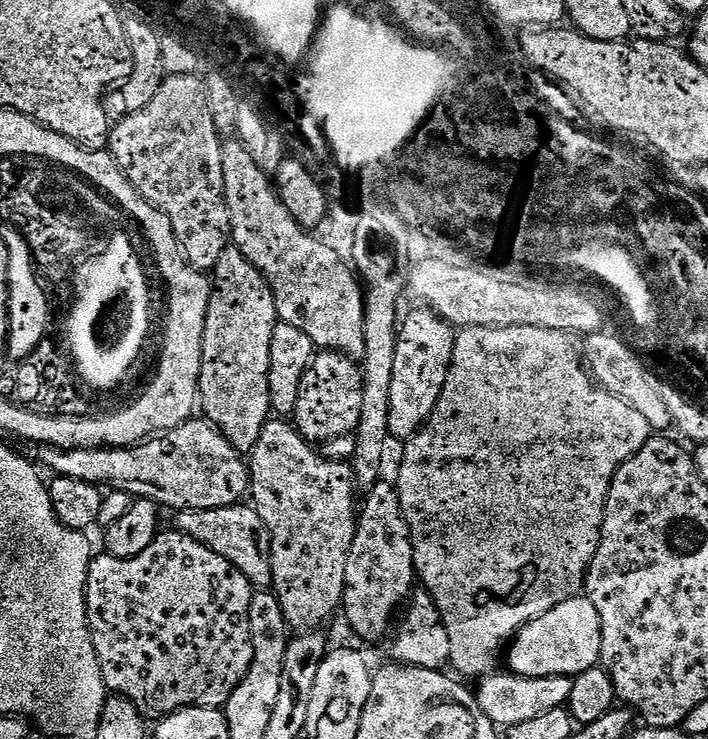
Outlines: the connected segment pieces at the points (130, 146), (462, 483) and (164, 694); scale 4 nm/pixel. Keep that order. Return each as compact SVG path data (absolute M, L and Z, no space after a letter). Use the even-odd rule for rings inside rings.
M196 74L189 76L169 75L150 105L144 109L140 109L138 112L129 111L126 116L125 120L117 128L115 125L110 132L110 153L113 159L116 160L117 166L121 168L122 174L133 184L141 197L148 200L162 214L168 216L175 228L179 247L182 249L182 252L184 248L185 254L193 260L189 261L200 270L215 269L217 262L222 258L222 254L230 247L230 214L228 213L228 206L224 197L224 178L222 176L222 154L224 153L224 149L222 147L222 135L215 128L214 117L211 114L210 102L208 101L208 92L205 88L205 81Z
M538 326L463 329L456 337L452 375L444 387L438 406L432 411L430 423L403 445L404 457L400 460L400 473L394 479L394 487L410 526L416 571L423 587L432 593L432 600L438 606L444 629L450 638L450 664L461 672L461 677L483 678L489 675L497 667L496 659L499 656L501 659L502 649L520 629L542 614L554 610L554 606L581 595L584 575L598 550L610 482L619 468L638 450L642 450L650 438L646 418L627 401L597 386L589 369L582 363L577 345L575 348L568 340L571 340L569 333Z
M175 530L161 531L160 535L154 538L154 542L150 542L150 546L146 546L146 550L142 550L142 554L134 558L97 555L88 571L88 585L84 591L84 597L88 607L88 629L92 631L92 645L96 651L105 689L109 693L129 700L140 711L141 716L152 722L159 722L190 708L223 709L230 694L234 694L237 686L244 681L244 676L250 670L254 658L250 630L250 602L253 591L246 574L242 574L242 570L238 570L229 560L222 558L222 554L214 554L214 550L210 550L202 542Z

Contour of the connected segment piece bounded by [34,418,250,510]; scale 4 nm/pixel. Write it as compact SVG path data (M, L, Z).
M192 418L172 431L133 447L40 446L34 460L41 469L49 468L56 476L78 478L108 490L128 492L133 498L152 500L165 509L225 508L241 503L250 492L249 465L213 424L199 419Z

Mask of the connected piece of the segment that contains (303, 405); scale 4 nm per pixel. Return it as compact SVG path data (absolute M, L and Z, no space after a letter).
M317 351L312 367L302 378L294 424L305 440L323 446L327 440L353 435L362 418L364 373L361 365L342 352Z

